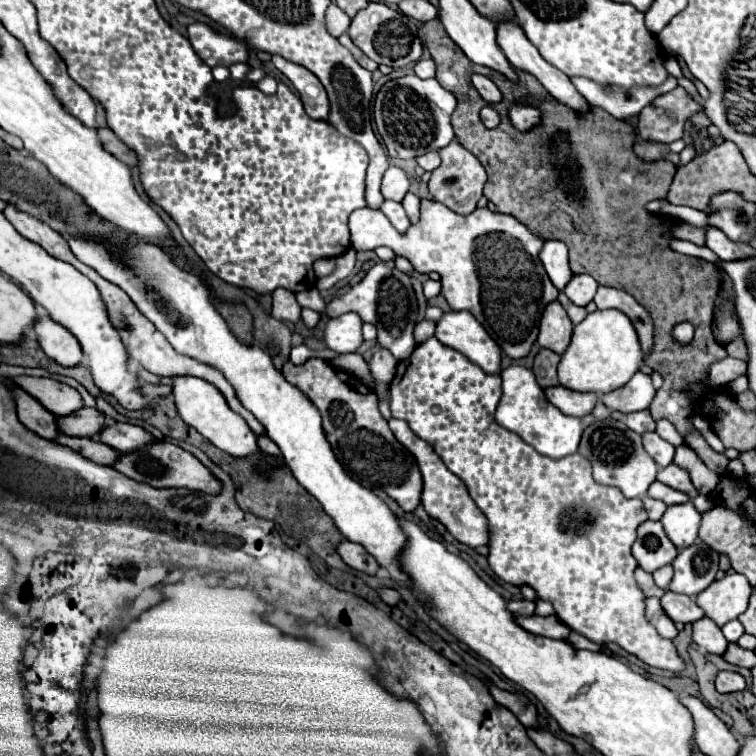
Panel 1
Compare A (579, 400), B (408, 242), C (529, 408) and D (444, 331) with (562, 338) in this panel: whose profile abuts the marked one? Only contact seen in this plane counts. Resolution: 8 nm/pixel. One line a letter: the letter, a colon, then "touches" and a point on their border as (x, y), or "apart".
A: apart
B: touches (541, 318)
C: apart
D: apart

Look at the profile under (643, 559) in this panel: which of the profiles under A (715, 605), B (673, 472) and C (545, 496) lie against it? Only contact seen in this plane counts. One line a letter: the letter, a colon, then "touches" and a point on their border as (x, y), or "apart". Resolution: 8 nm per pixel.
A: apart
B: apart
C: touches (634, 541)

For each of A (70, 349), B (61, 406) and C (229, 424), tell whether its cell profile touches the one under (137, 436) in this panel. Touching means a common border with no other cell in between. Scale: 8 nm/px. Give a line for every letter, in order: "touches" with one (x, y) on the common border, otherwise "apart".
A: apart
B: apart
C: apart

